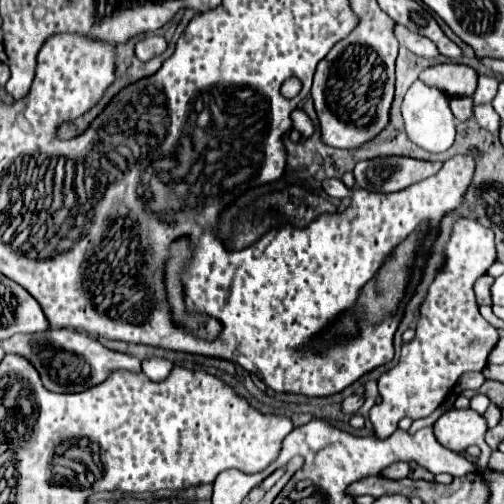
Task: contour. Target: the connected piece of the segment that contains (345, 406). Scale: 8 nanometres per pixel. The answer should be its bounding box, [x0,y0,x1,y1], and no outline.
[342,394,364,416]

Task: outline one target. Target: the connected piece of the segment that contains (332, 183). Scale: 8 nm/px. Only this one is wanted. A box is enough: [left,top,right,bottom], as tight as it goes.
[322,178,350,198]

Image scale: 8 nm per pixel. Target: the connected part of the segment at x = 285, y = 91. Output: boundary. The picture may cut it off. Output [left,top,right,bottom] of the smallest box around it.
[281,77,301,99]

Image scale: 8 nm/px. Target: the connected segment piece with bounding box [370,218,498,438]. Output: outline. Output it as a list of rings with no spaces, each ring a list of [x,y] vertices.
[[[458,220],[446,248],[446,266],[432,282],[428,298],[420,308],[416,338],[402,346],[398,366],[378,380],[382,404],[370,410],[370,422],[378,438],[388,438],[404,416],[412,420],[430,416],[454,390],[464,372],[480,372],[486,366],[488,352],[498,342],[498,330],[480,316],[474,282],[484,276],[494,262],[494,232],[474,220]]]

